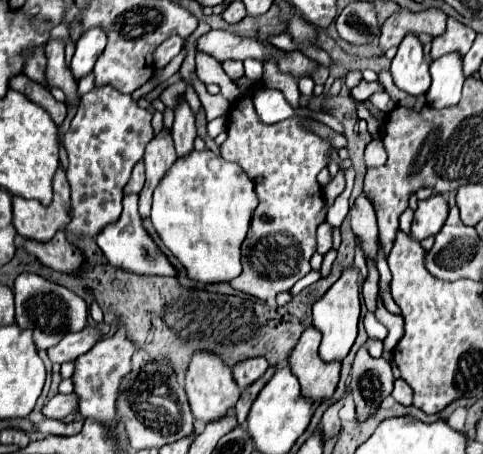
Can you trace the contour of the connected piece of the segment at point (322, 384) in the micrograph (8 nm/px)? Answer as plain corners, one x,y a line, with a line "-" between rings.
313,325
307,327
289,357
291,371
299,379
303,395
315,401
329,399
333,395
341,371
341,361
325,363
323,359
319,359
319,339
321,333

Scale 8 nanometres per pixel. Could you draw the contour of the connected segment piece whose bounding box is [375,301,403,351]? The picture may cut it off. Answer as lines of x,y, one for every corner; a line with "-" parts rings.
379,301
379,307
377,307
375,315
377,315
377,319
389,329
389,335
387,335
387,339
385,339
385,349
387,349
387,351
393,351
395,345
399,343
399,339
403,337
403,319
401,319
399,315
389,313
389,311
383,307
381,301

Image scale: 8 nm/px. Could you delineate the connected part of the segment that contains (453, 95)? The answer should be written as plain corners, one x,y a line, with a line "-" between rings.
451,53
431,63
431,87
427,91
427,103
435,109
453,107
461,99
463,65
461,57

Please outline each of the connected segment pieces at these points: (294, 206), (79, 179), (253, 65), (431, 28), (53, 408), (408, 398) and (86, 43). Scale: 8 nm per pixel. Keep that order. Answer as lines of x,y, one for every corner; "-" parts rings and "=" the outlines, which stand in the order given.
243,93
241,99
231,105
227,115
227,139
221,145
221,157
225,161
239,163
245,169
245,173
253,179
259,197
259,207
255,209
247,239
243,241
243,251
241,251
243,273
231,281
233,289
253,295
261,301
271,301
277,297
277,293
289,291
301,277
305,277
311,271
309,259
317,249
315,231
325,221
323,189
317,183
317,175
323,167
327,167
329,151
331,151
331,141
311,131
305,125
305,117
301,115
285,119
277,125
263,125
255,115
251,93
=
103,85
81,97
71,127
63,137
69,155
67,181
71,185
69,233
97,237
107,223
119,219
123,187
129,181
131,169
143,157
151,137
151,113
141,109
131,95
123,95
113,87
=
246,59
243,61
244,75
253,80
260,80
263,74
263,62
257,59
=
399,9
397,15
389,17
383,25
381,33
381,49
387,51
389,47
397,47
407,33
421,35
427,33
431,37
443,35
447,25
447,17
439,9
427,9
421,13
411,13
407,9
=
55,395
45,407
43,407
43,415
47,417
47,419
63,419
65,415
69,415
71,413
71,409
73,407
77,407
79,405
79,399
77,399
77,395
=
397,379
395,381
395,389
393,389
393,399
399,401
401,405
413,405
413,389
403,381
403,379
=
101,27
87,29
81,35
81,39
75,45
75,55
73,55
73,61
71,61
71,73
77,79
81,79
89,71
93,71
93,65
95,65
97,57
103,53
105,43
107,43
107,35

